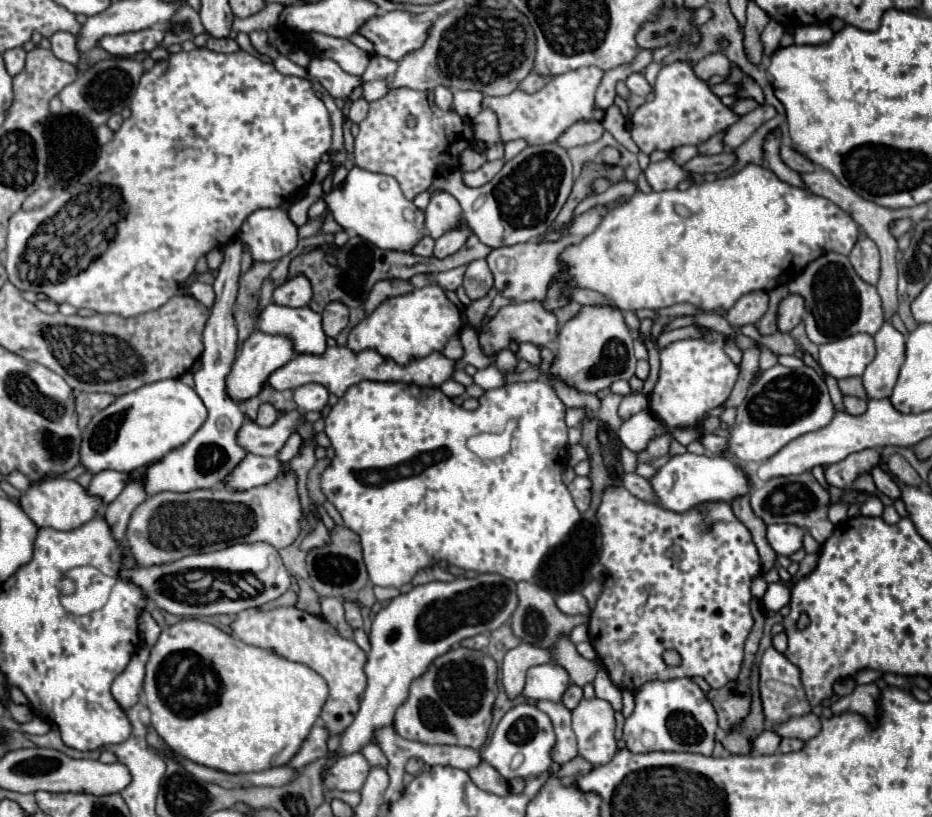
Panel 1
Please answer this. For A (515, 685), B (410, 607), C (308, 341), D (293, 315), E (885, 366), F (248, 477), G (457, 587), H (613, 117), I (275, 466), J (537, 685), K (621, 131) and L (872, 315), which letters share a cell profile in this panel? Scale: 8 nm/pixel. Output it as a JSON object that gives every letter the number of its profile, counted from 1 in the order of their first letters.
{"A":1,"B":2,"C":3,"D":3,"E":4,"F":5,"G":2,"H":6,"I":5,"J":7,"K":6,"L":8}

